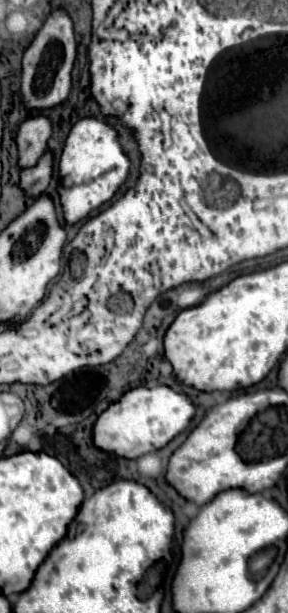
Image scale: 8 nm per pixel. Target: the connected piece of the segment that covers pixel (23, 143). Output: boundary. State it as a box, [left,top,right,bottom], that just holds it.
[17,115,53,167]

